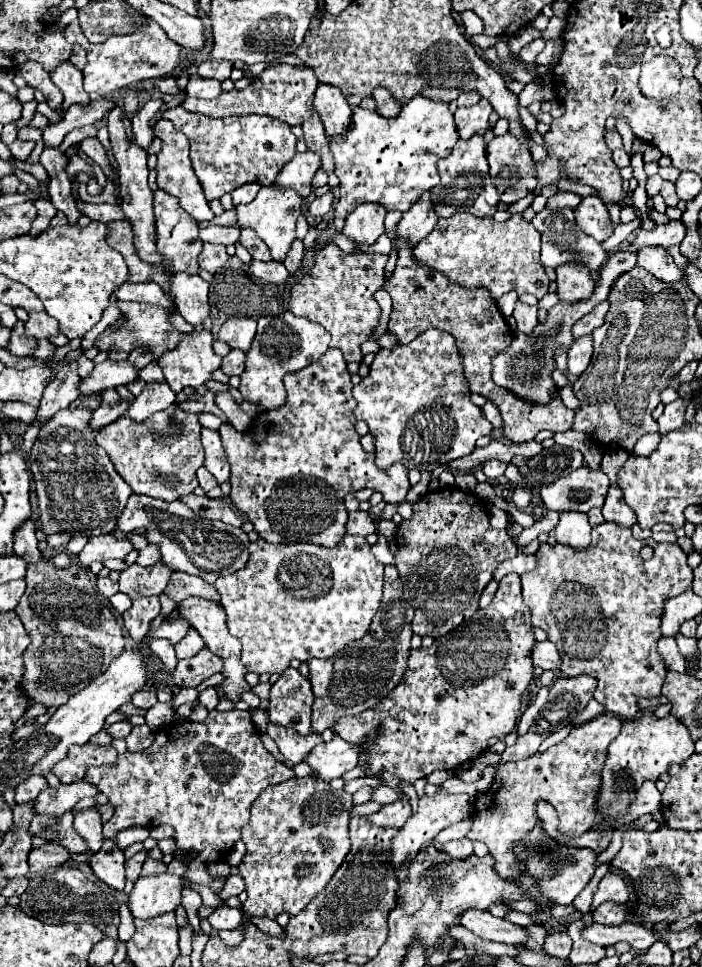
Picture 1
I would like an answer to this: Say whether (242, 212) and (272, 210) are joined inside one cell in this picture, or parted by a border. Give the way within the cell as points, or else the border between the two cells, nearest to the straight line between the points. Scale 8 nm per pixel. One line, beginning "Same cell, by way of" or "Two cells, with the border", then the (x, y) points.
Same cell, by way of (258, 213)

